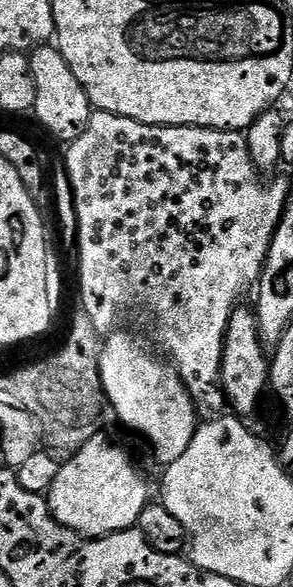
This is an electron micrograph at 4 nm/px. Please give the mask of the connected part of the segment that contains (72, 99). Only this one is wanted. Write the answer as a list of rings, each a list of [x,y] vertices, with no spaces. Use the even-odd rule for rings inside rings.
[[[42,45],[33,48],[29,64],[31,77],[35,77],[35,105],[32,114],[37,115],[38,121],[55,138],[62,139],[62,144],[74,143],[89,127],[91,104],[83,85],[79,85],[75,73],[71,73],[71,65],[67,65],[63,53],[56,46]]]

